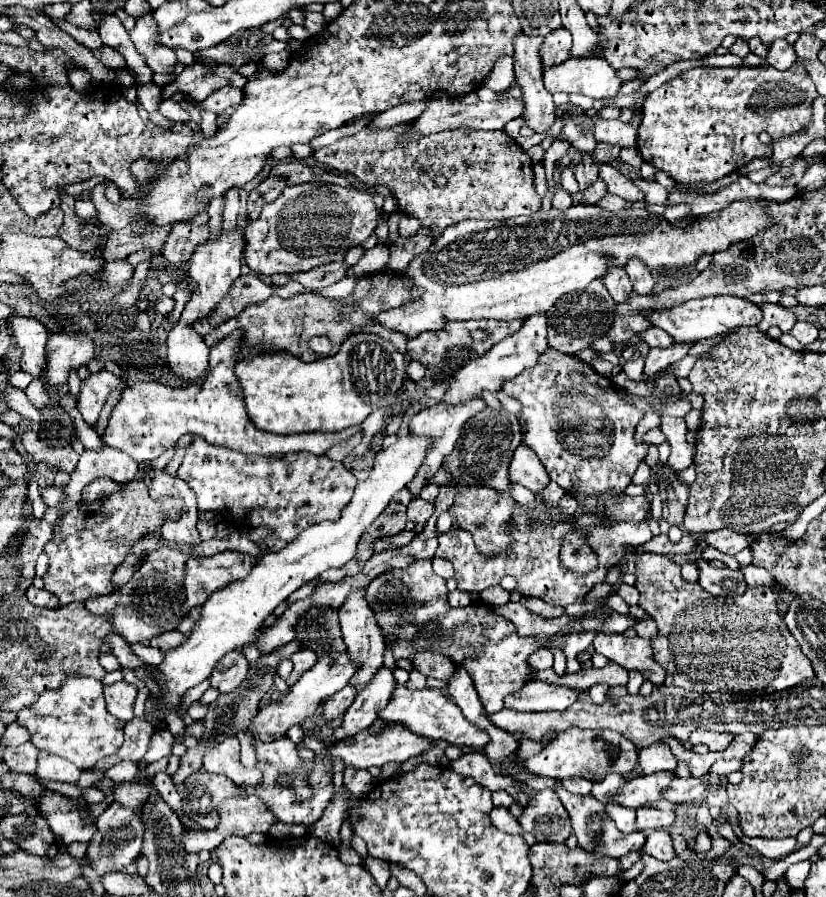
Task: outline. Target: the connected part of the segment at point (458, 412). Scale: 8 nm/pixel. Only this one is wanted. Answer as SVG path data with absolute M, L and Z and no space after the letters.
M474 397L474 399L470 399L470 401L462 403L462 405L444 405L444 403L432 405L432 407L428 407L428 409L418 411L418 413L410 419L410 433L434 437L434 445L430 447L430 453L426 453L426 461L422 463L420 473L418 473L418 475L414 477L414 481L410 481L410 485L408 485L410 491L414 493L414 497L418 497L420 489L426 485L426 477L430 477L430 473L434 473L434 469L438 469L438 467L442 465L444 457L452 453L456 441L458 441L460 435L462 435L462 429L464 429L464 425L466 425L466 421L468 421L470 417L474 417L474 413L480 413L484 407L486 407L484 399L482 399L482 397Z

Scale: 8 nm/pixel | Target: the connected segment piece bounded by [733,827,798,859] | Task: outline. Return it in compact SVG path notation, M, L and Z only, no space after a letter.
M737 827L733 828L733 831L735 832L735 834L740 834L740 839L742 842L744 842L745 844L757 849L763 856L769 858L769 859L779 859L781 857L784 857L786 855L788 855L789 853L791 853L792 851L795 851L798 847L798 843L796 838L794 837L789 837L786 839L776 839L776 840L768 840L768 839L763 839L763 838L759 838L759 837L755 837L755 838L750 838L750 837L746 837L743 834L737 832Z

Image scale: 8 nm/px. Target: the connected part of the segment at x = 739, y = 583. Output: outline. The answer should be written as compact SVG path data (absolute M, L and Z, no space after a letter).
M696 559L700 567L700 585L714 597L734 597L744 595L746 581L742 571L732 571L728 567L712 567L710 563Z

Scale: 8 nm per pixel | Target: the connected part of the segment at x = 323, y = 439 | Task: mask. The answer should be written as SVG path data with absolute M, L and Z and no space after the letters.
M236 329L220 343L216 343L210 351L208 375L200 381L200 385L190 385L186 389L172 389L158 381L136 381L128 385L114 405L112 415L108 419L108 429L102 439L106 445L128 453L134 461L150 461L162 455L166 449L174 447L176 441L184 433L194 433L204 437L214 447L226 447L240 451L244 455L286 455L308 451L314 455L324 455L330 447L348 441L352 435L360 433L360 425L348 427L338 433L298 433L298 435L274 435L258 429L250 423L246 413L246 403L242 395L242 387L234 373L238 363L238 351L242 349L244 331Z

